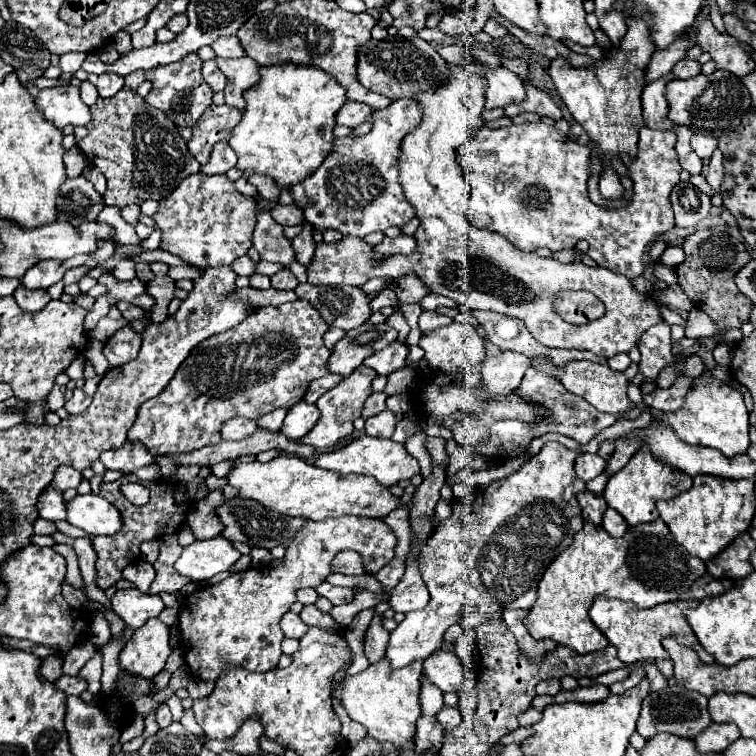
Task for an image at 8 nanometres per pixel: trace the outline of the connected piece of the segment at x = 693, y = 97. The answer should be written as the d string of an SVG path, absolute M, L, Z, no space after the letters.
M714 71L712 75L700 73L686 81L678 81L678 79L668 81L666 101L670 107L668 119L674 125L688 125L694 133L712 135L712 137L720 137L736 129L740 125L742 115L750 109L750 93L744 87L742 79L724 71Z

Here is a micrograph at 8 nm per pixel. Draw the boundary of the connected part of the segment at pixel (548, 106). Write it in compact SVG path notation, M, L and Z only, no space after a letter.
M526 87L528 91L528 99L524 103L518 103L518 105L508 105L504 107L504 113L506 117L516 117L518 113L522 111L530 111L530 113L538 113L540 117L550 117L554 121L562 119L562 111L560 107L552 101L552 97L536 87Z

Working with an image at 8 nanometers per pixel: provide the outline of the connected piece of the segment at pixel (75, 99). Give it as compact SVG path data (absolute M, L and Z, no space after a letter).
M72 85L42 89L36 97L36 105L42 109L44 117L52 121L60 131L66 125L78 127L90 121L90 109L82 103L80 89Z

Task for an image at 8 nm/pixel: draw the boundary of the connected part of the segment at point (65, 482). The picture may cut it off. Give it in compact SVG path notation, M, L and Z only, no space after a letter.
M62 465L62 467L56 469L54 479L52 479L50 485L56 487L56 489L60 489L60 491L66 491L66 489L70 489L70 487L78 487L80 481L82 481L82 473L80 473L80 471Z

